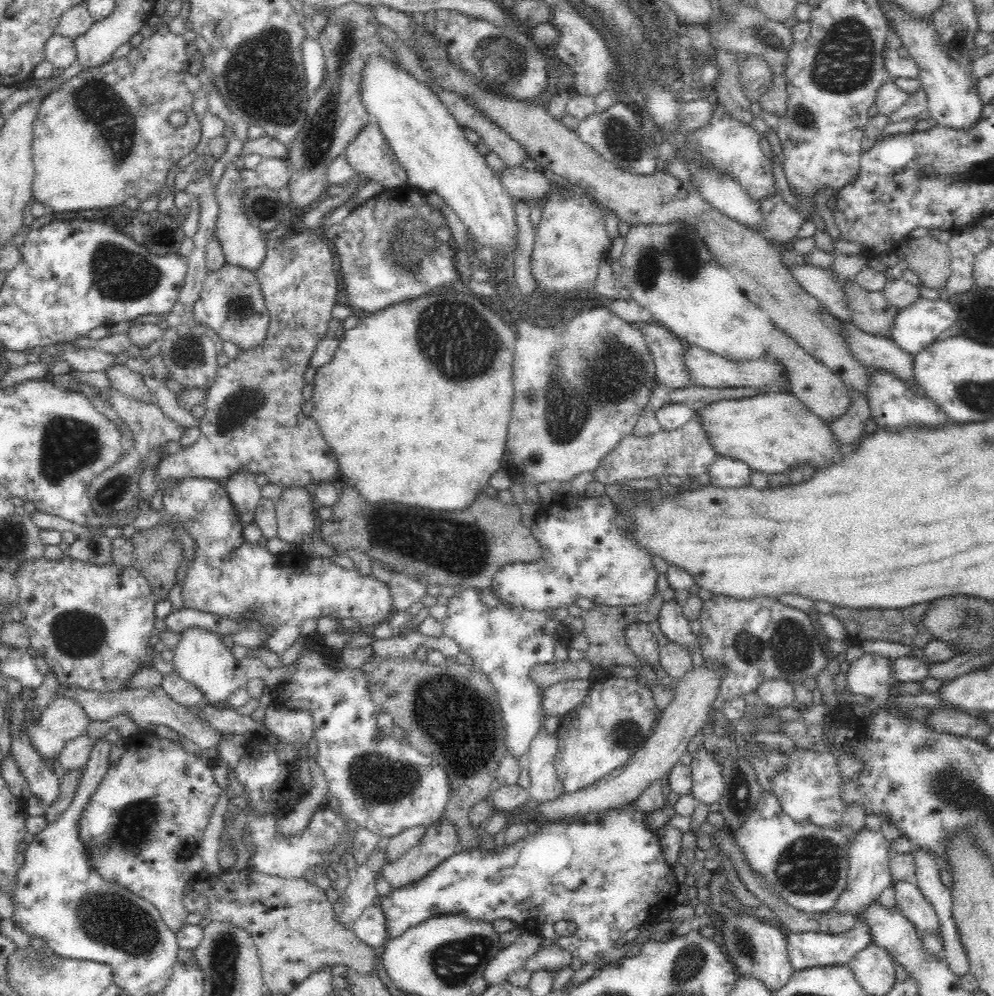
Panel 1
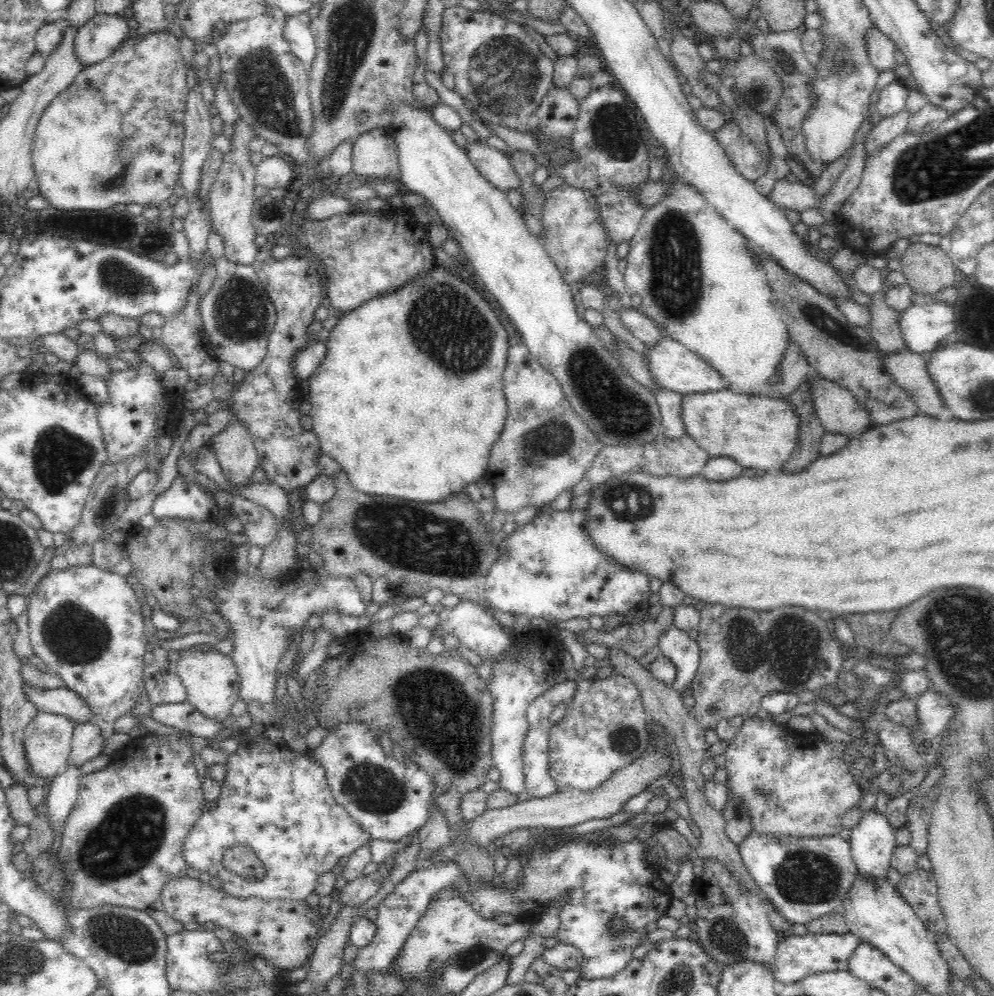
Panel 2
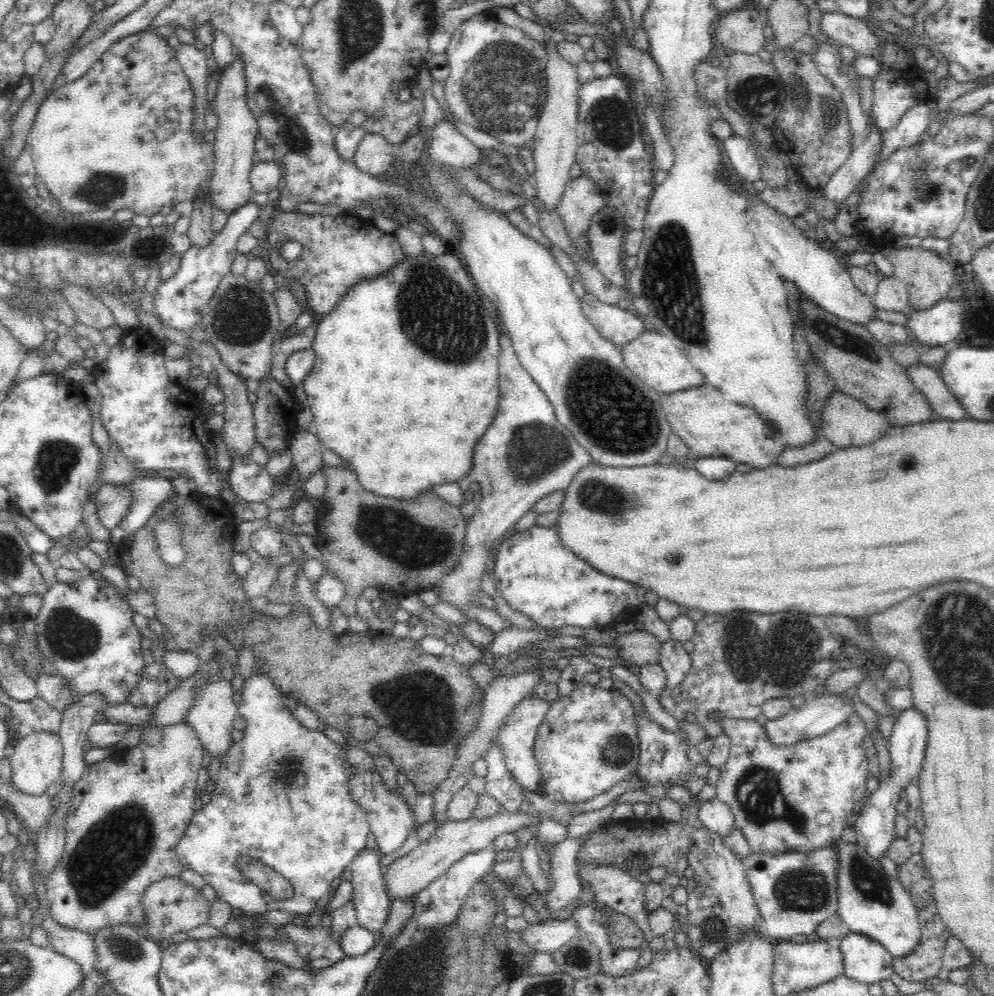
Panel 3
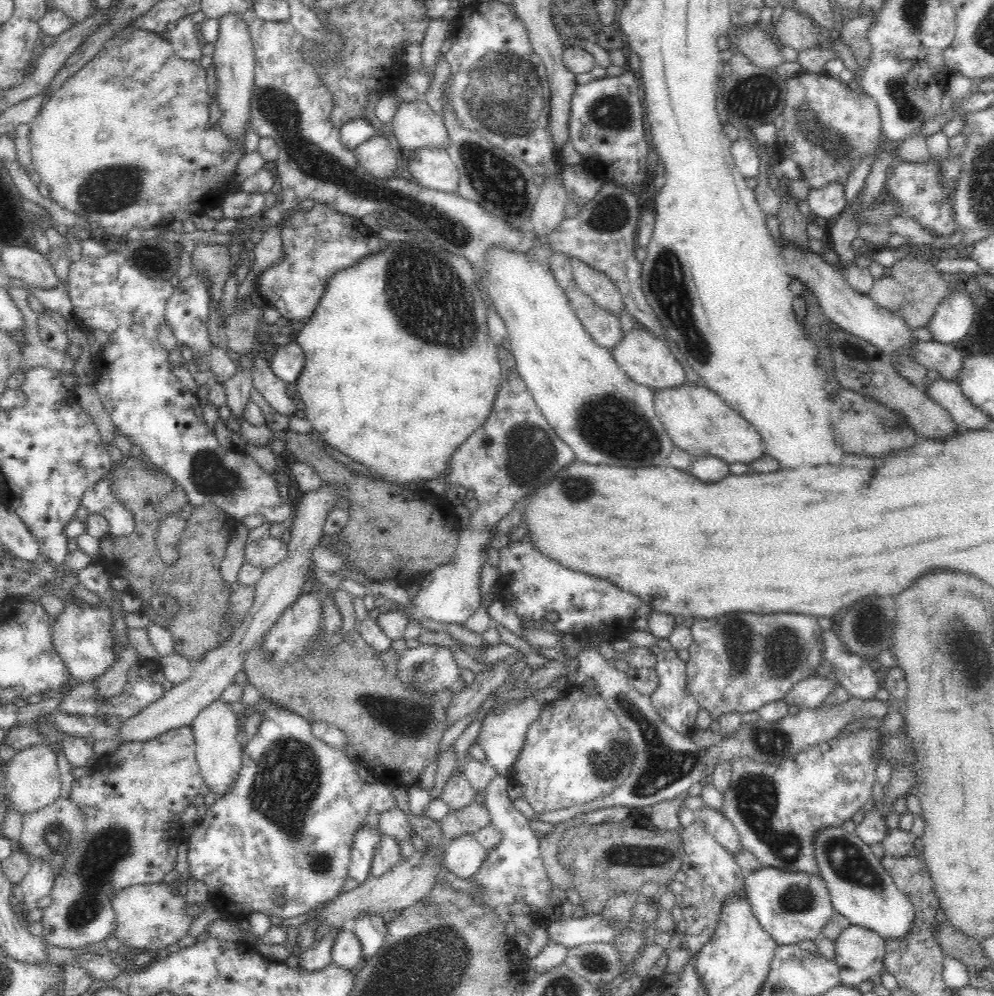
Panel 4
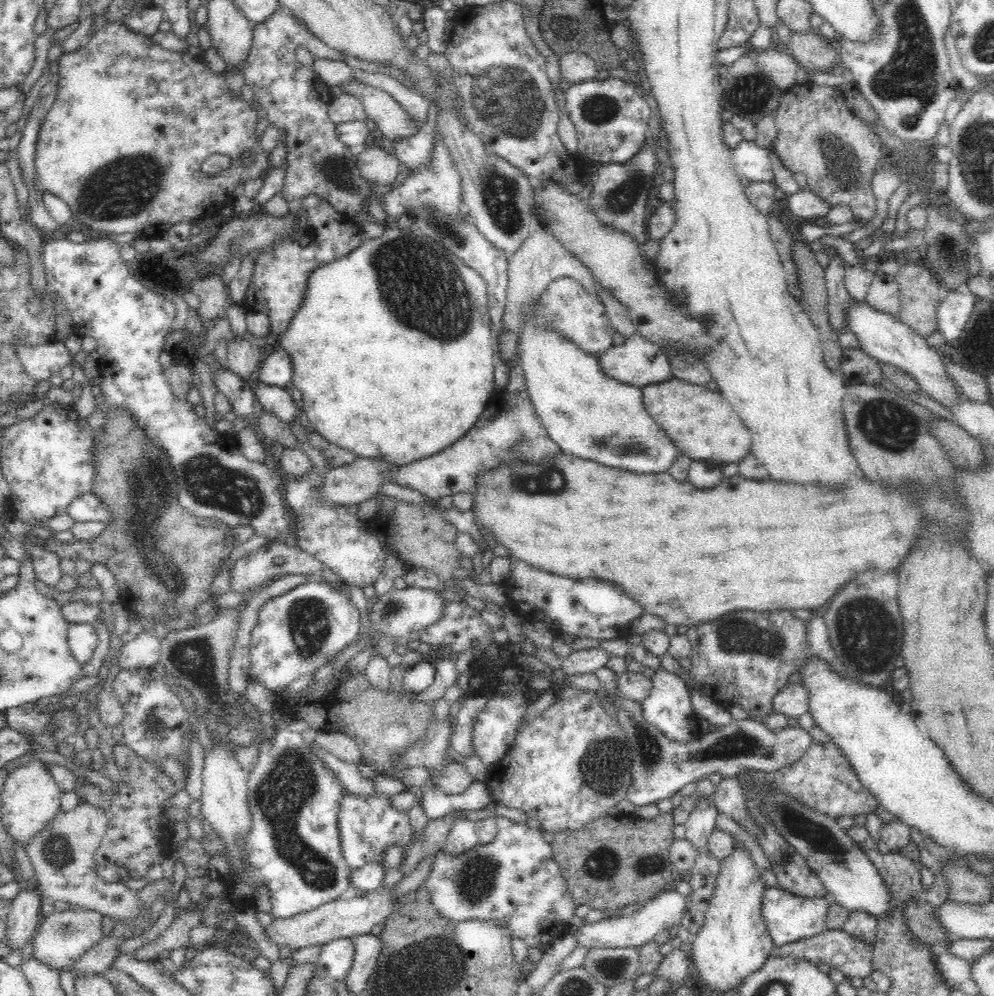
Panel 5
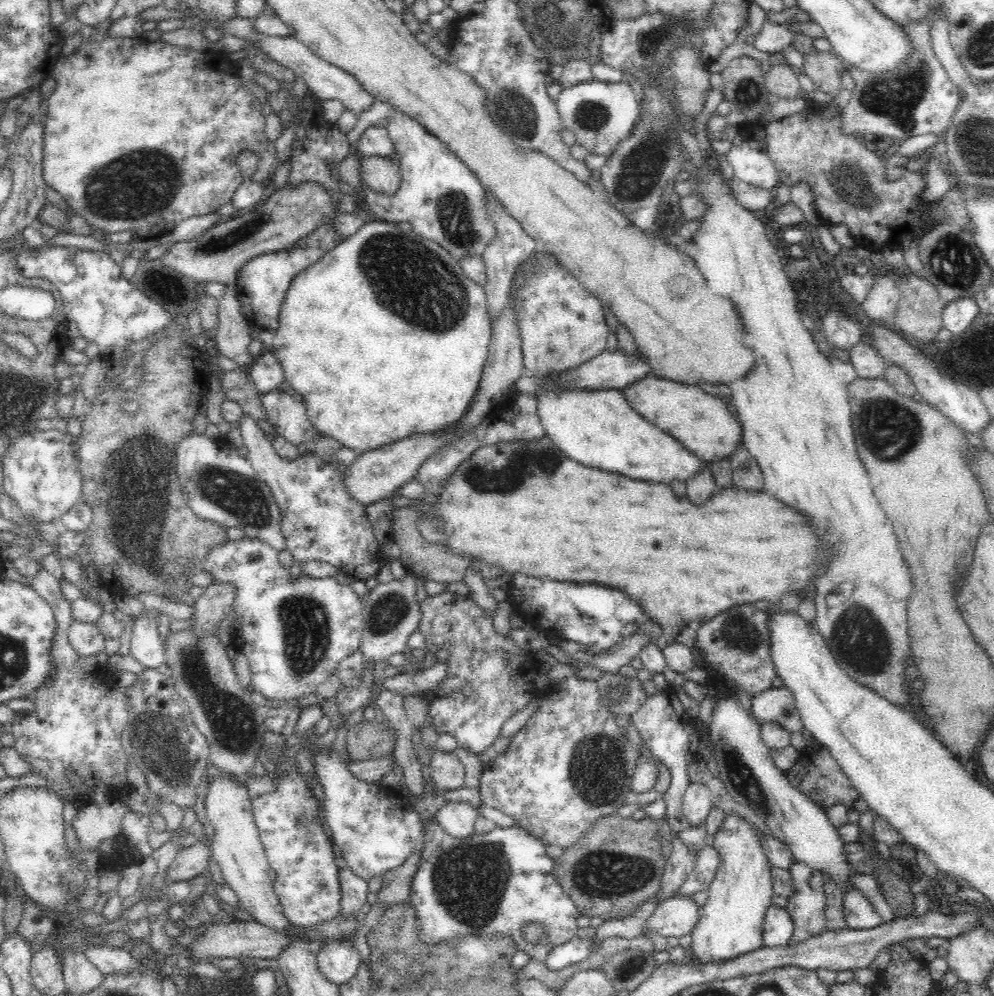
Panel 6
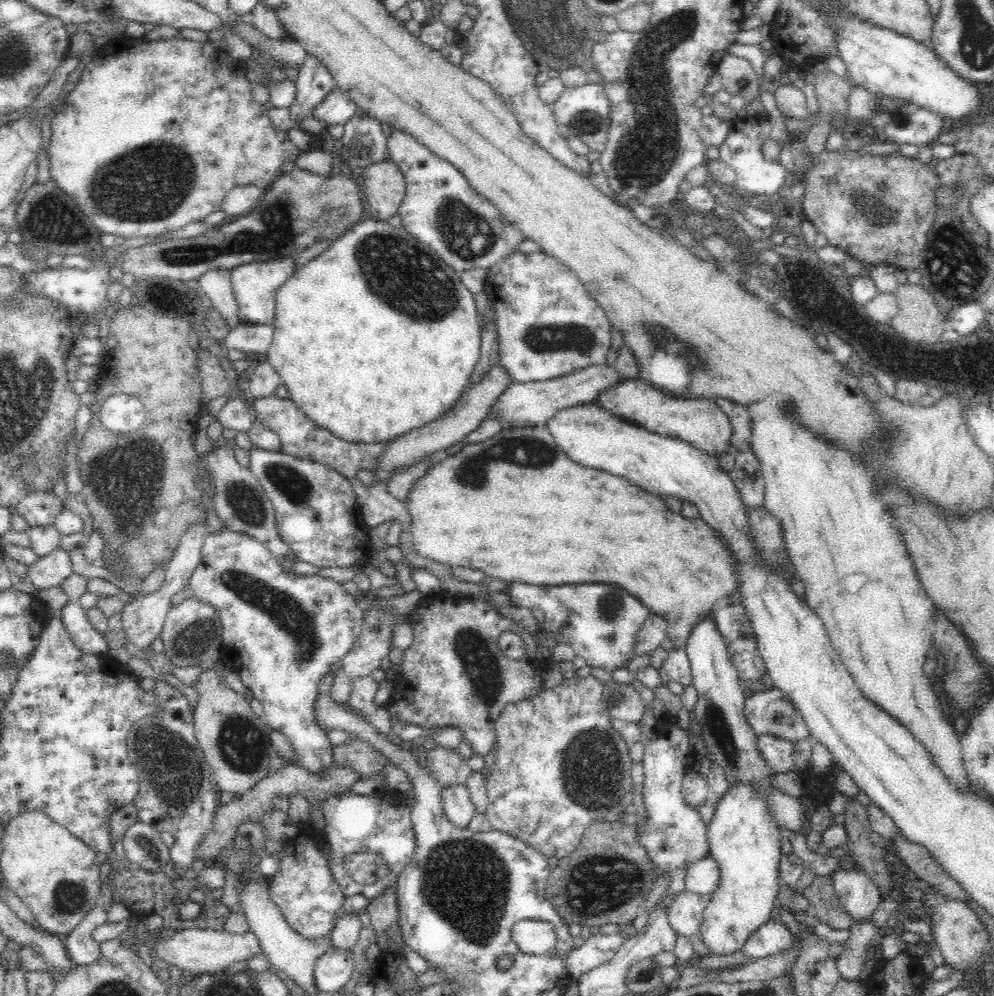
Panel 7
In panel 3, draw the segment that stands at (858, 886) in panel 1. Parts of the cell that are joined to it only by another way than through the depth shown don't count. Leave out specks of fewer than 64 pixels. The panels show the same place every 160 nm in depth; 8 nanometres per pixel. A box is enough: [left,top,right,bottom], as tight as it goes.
[853,708,926,858]

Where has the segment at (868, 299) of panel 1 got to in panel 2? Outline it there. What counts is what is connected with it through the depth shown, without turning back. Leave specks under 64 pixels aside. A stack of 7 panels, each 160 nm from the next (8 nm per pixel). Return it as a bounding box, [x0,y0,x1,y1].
[866,291,908,356]

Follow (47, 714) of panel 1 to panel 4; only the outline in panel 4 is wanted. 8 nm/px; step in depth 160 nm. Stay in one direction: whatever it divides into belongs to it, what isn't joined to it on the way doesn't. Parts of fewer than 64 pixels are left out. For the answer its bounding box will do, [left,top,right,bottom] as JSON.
[4,745,61,817]

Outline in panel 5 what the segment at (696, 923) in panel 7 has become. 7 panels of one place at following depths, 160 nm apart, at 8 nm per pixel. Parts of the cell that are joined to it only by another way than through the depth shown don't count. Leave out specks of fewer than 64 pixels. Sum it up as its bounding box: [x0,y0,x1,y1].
[575,887,686,948]

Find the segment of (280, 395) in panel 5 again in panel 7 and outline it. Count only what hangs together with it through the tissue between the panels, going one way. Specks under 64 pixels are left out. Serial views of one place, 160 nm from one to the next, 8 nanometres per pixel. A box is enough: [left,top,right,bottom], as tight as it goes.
[253,394,392,481]

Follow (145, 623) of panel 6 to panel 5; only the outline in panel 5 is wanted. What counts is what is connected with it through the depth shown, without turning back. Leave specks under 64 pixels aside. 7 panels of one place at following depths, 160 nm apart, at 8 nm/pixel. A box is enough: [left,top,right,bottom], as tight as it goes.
[119,631,161,670]

